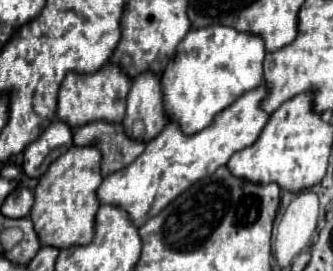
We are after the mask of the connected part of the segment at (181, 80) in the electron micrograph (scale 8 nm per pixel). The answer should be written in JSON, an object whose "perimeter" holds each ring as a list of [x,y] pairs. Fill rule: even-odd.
{"perimeter":[[[222,24],[190,30],[162,72],[164,106],[170,120],[178,122],[184,134],[194,134],[206,128],[214,116],[230,106],[238,96],[264,82],[264,56],[266,46],[260,34],[240,32]]]}

